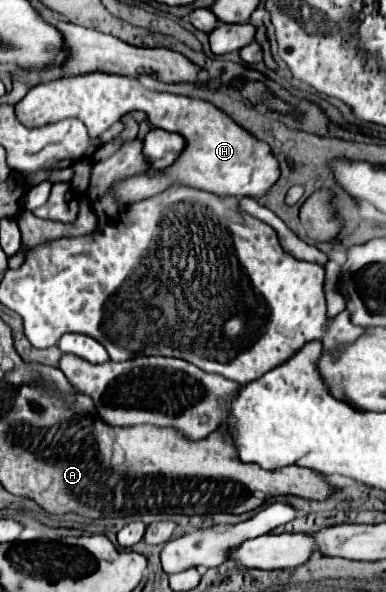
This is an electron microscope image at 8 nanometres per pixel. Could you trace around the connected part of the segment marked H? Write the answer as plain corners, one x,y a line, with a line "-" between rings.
82,73
82,75
72,75
72,77
60,77
54,81
38,83
34,85
22,101
16,103
16,115
18,119
28,125
28,127
38,127
40,123
50,123
50,117
62,117
62,115
126,115
130,111
144,111
148,113
148,121
152,127
160,127
164,131
176,131
186,139
186,147
180,153
180,157
164,171
158,173
140,173
132,175
126,179
120,179
112,183
112,195
118,203
138,203
142,199
148,199
156,193
162,193
168,187
174,185
184,185
184,187
194,187
202,191
210,191
216,195
232,195
232,197
262,197
280,177
278,161
270,153
270,147
258,139
254,139
250,133
246,133
240,125
236,125
226,113
216,109
212,103
202,101
202,99
190,99
184,95
174,95
168,91
150,91
140,85
138,79
130,79
124,75
114,75
114,73

